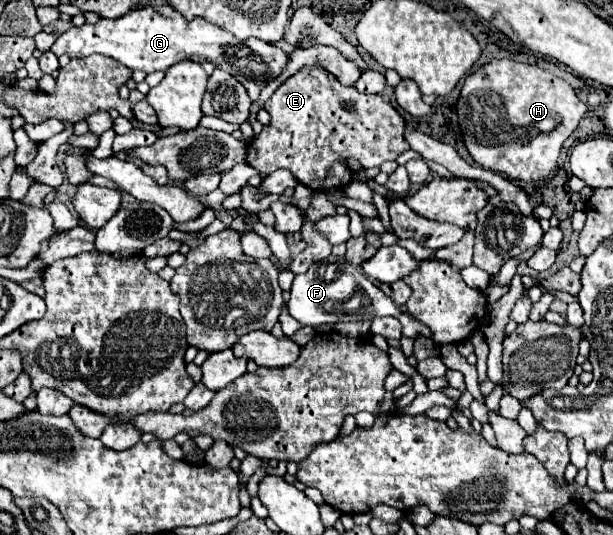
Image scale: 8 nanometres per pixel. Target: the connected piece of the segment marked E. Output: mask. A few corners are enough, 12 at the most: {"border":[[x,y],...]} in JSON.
{"border":[[298,69],[248,145],[264,177],[344,189],[410,149],[382,95]]}

